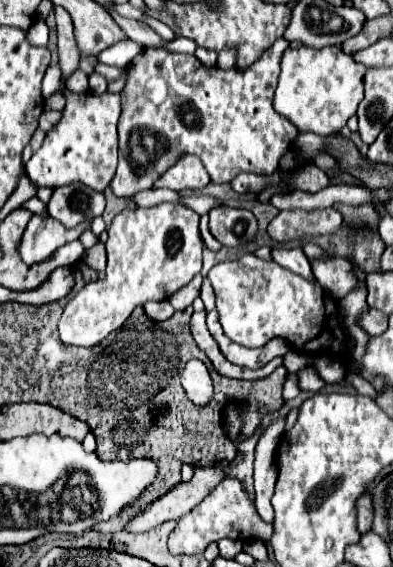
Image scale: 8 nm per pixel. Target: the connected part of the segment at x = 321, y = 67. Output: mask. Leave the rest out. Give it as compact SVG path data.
M288 47L282 55L280 67L282 73L274 95L274 109L282 117L290 119L300 129L300 133L338 133L346 125L346 121L356 113L356 107L364 97L366 67L352 61L352 57L348 53L342 53L340 47Z

